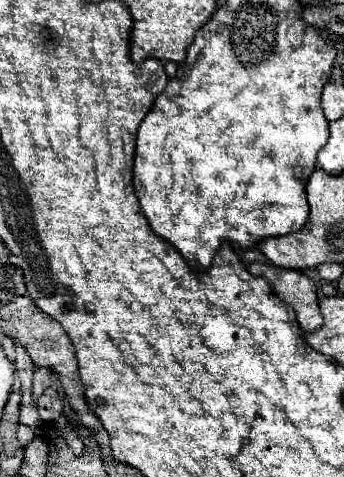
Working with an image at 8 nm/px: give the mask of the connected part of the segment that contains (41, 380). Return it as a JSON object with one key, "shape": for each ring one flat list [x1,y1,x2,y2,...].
{"shape":[[33,368,33,402,39,400,39,396,45,392,45,388,49,388,55,380,55,372,51,372,49,368]]}

